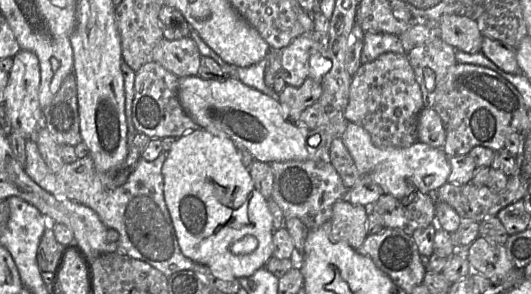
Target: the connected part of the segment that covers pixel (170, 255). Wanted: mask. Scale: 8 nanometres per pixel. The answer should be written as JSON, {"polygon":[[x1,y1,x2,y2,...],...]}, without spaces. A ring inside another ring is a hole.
{"polygon":[[27,139,25,144,26,163,24,171,38,186,54,195,57,199,68,199,85,205,94,210,103,224,109,229,118,232,116,252,131,258,144,261,160,271,166,277,181,270,192,270,195,262,185,257,179,247,175,230,167,209,163,193,162,166,169,151,163,151,153,161,139,160,135,170,129,175,122,185,114,185,113,176,110,173,100,173,94,166,90,155,76,161,65,164,58,172,51,171,44,162,35,139]]}

